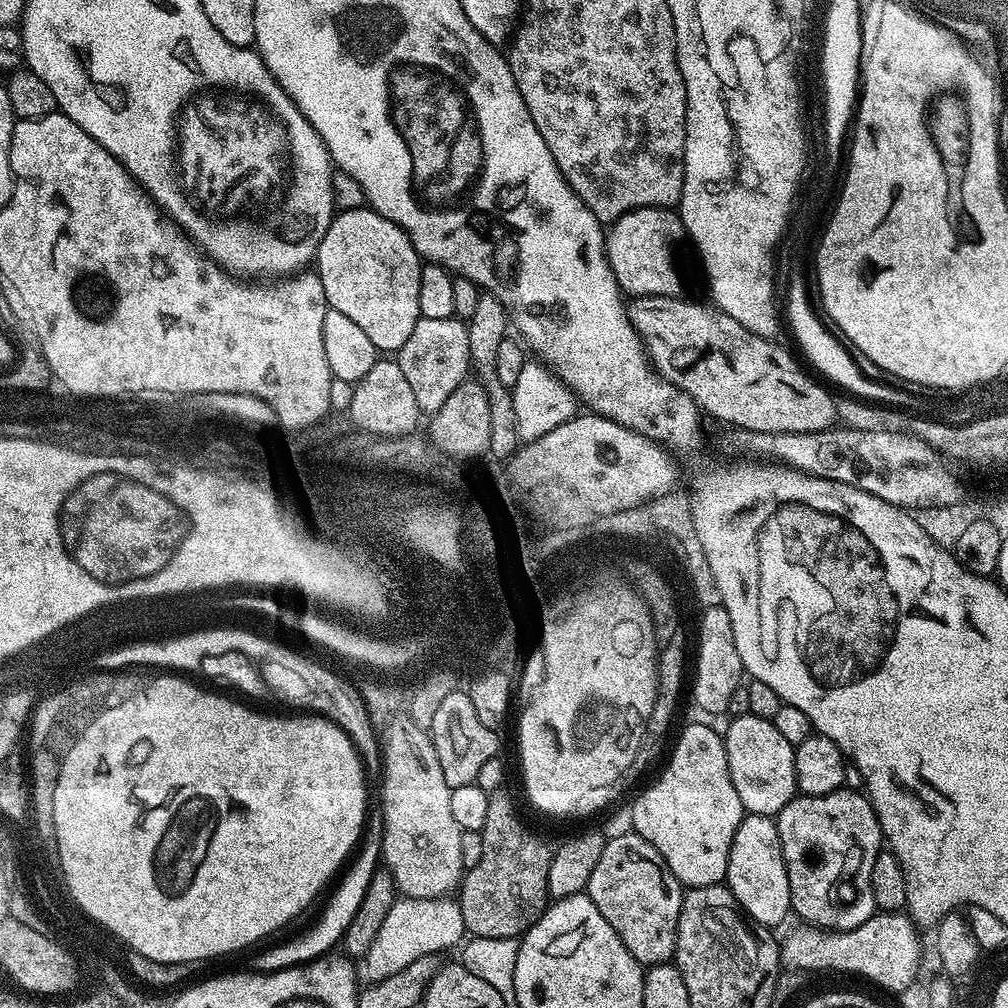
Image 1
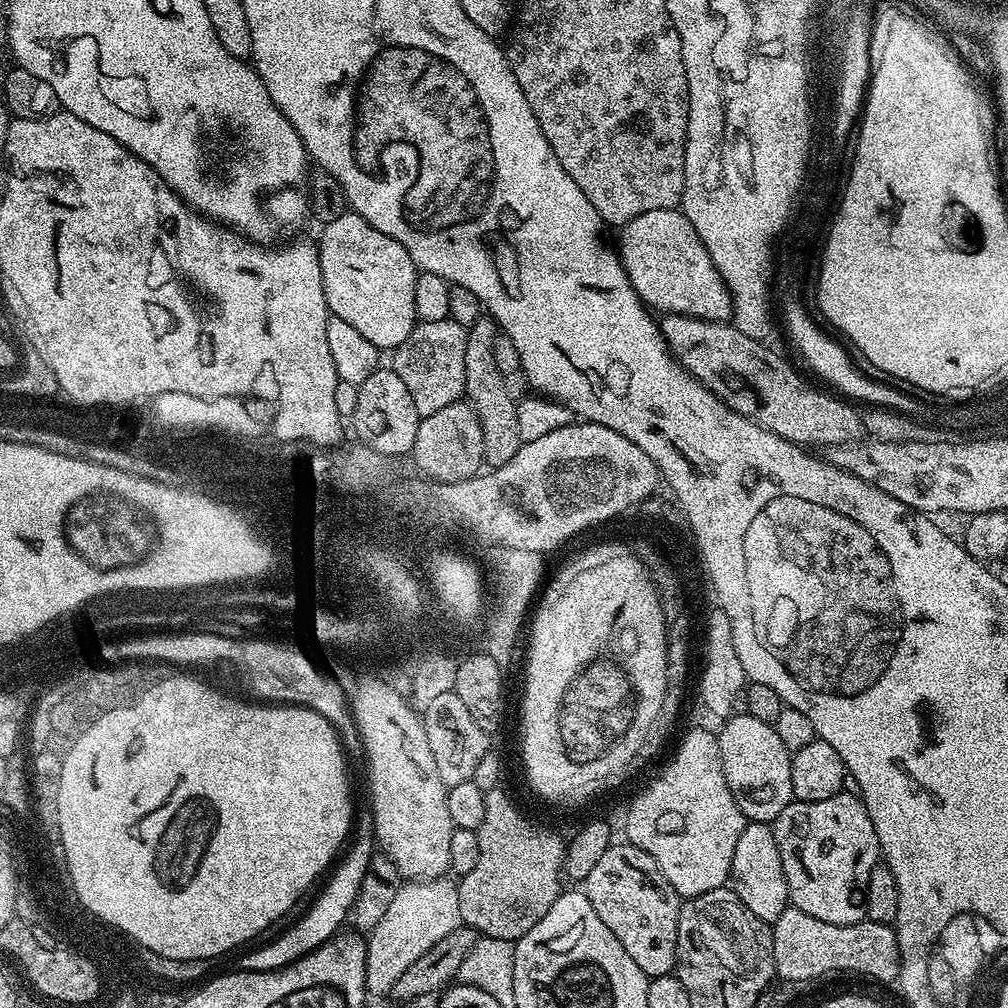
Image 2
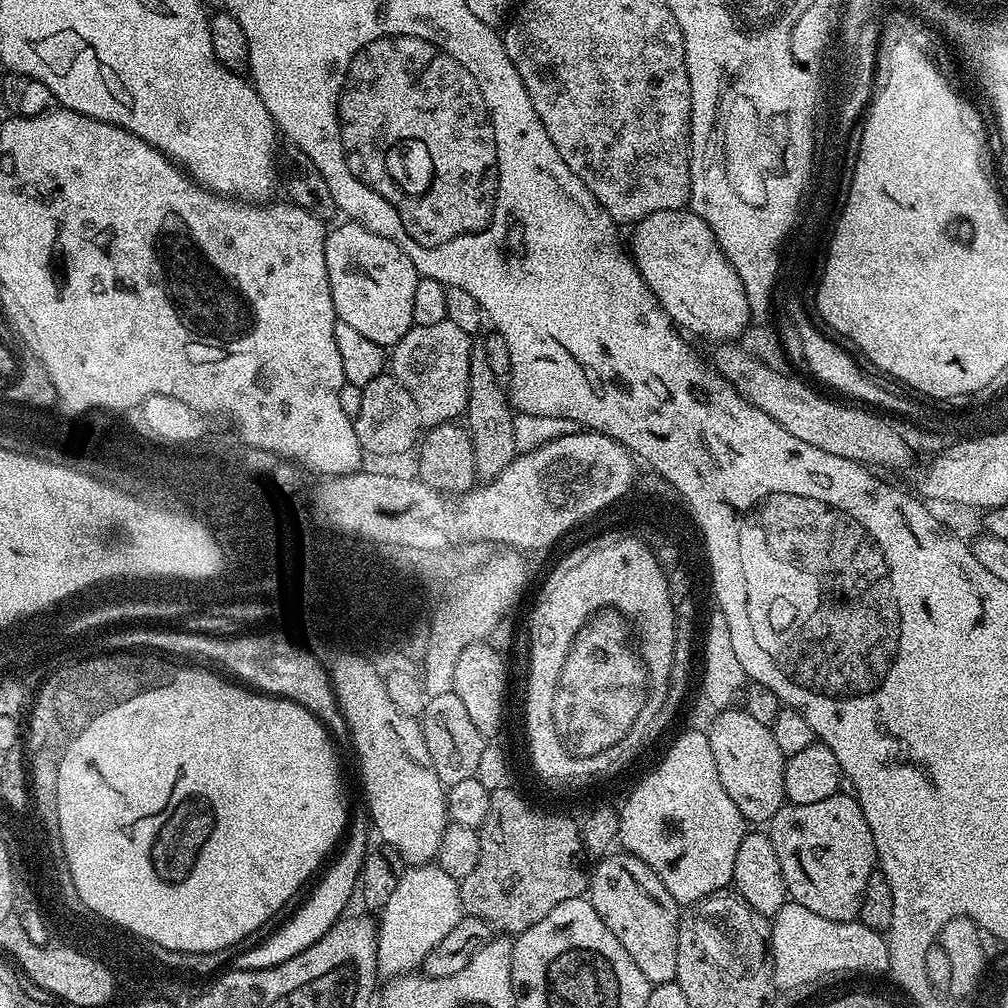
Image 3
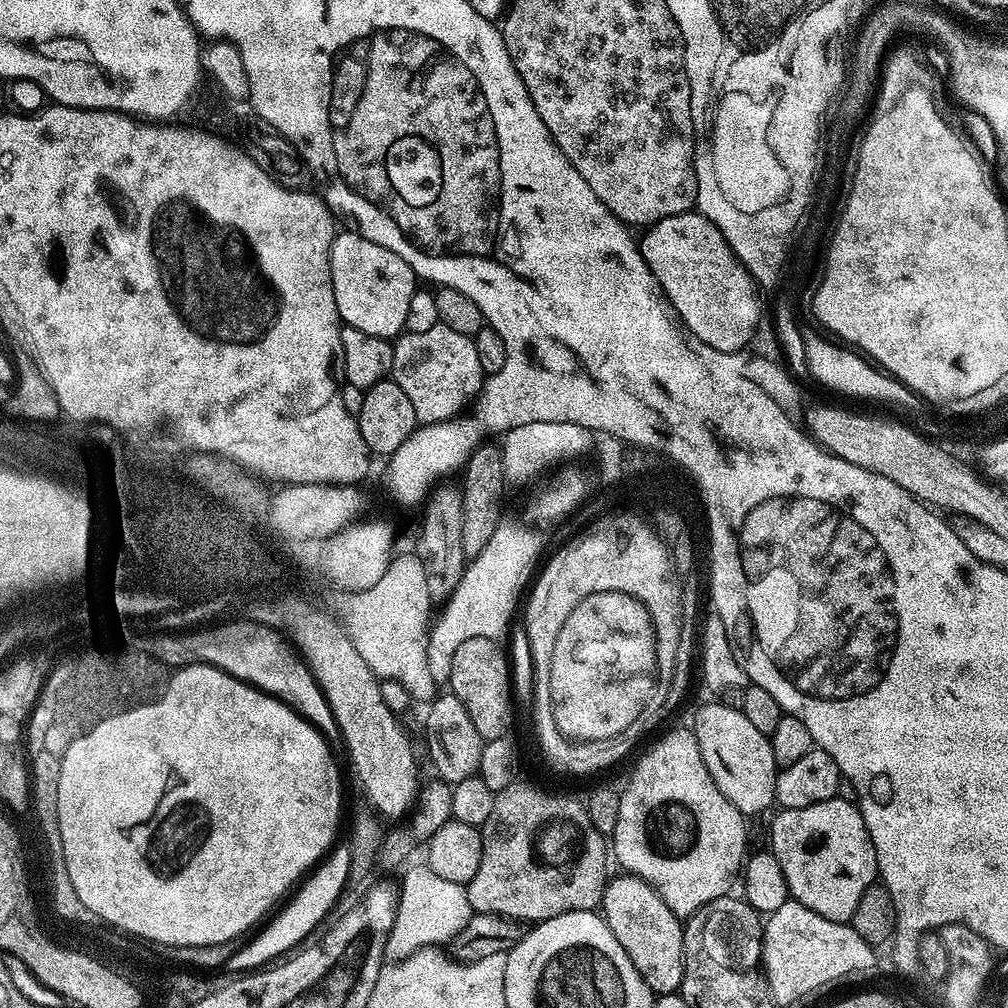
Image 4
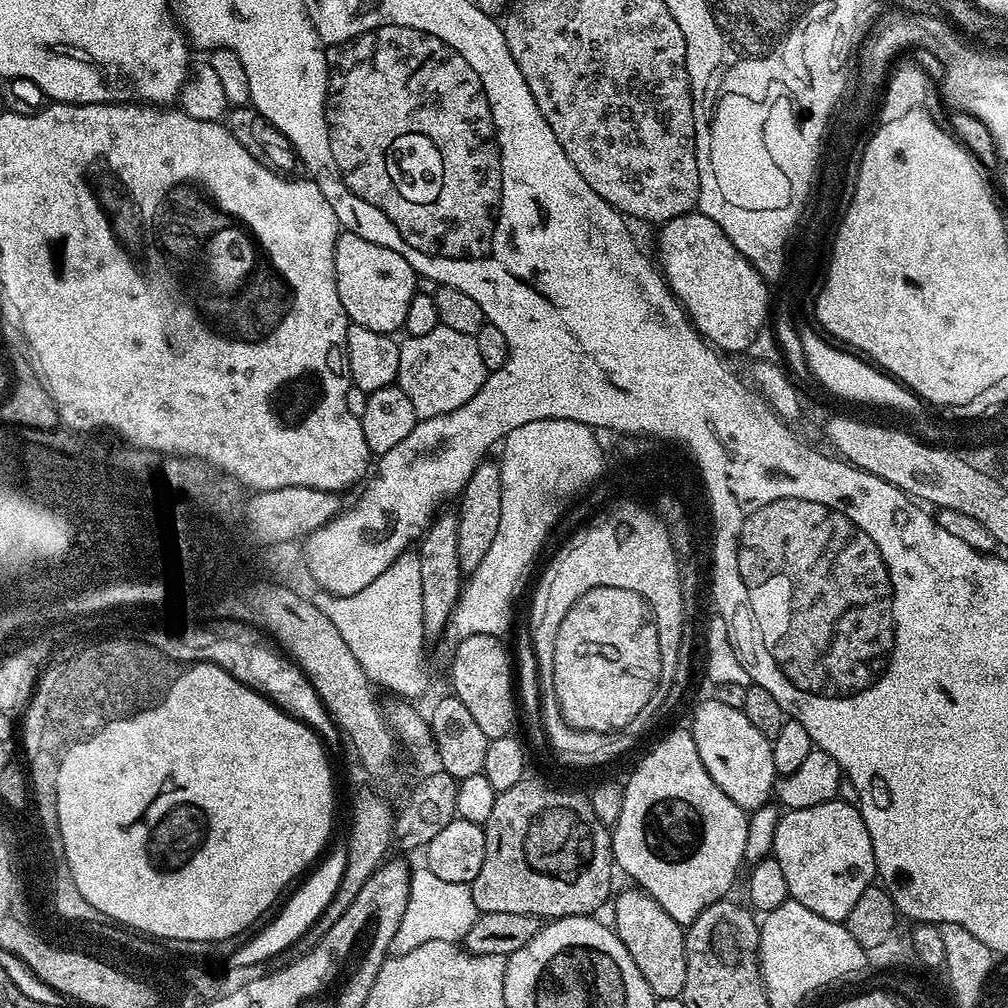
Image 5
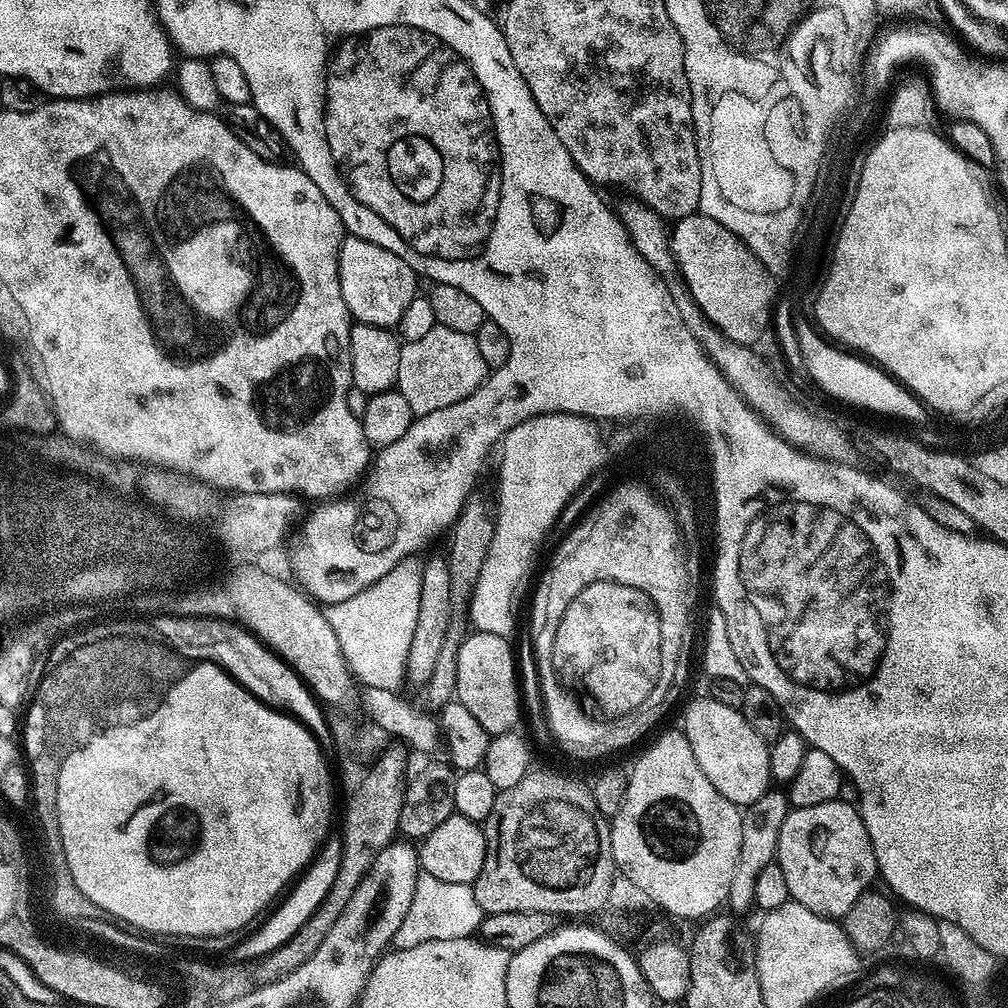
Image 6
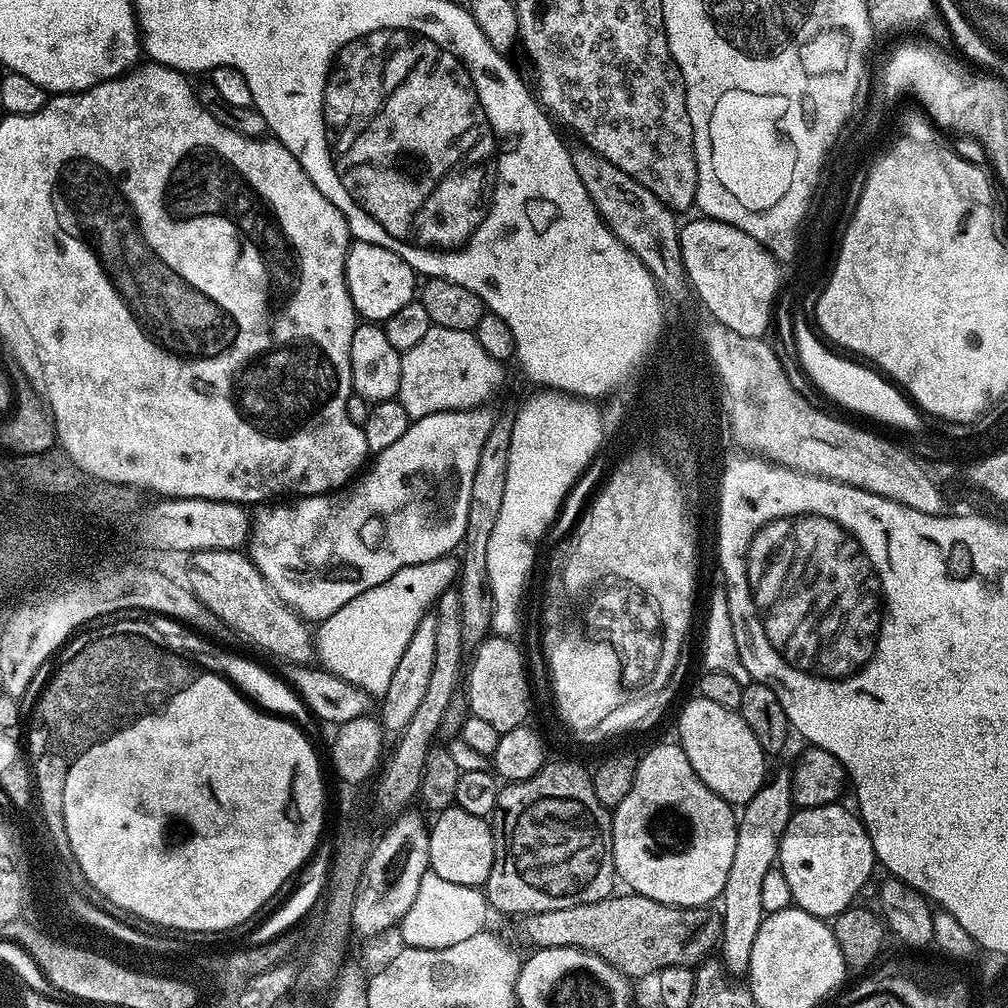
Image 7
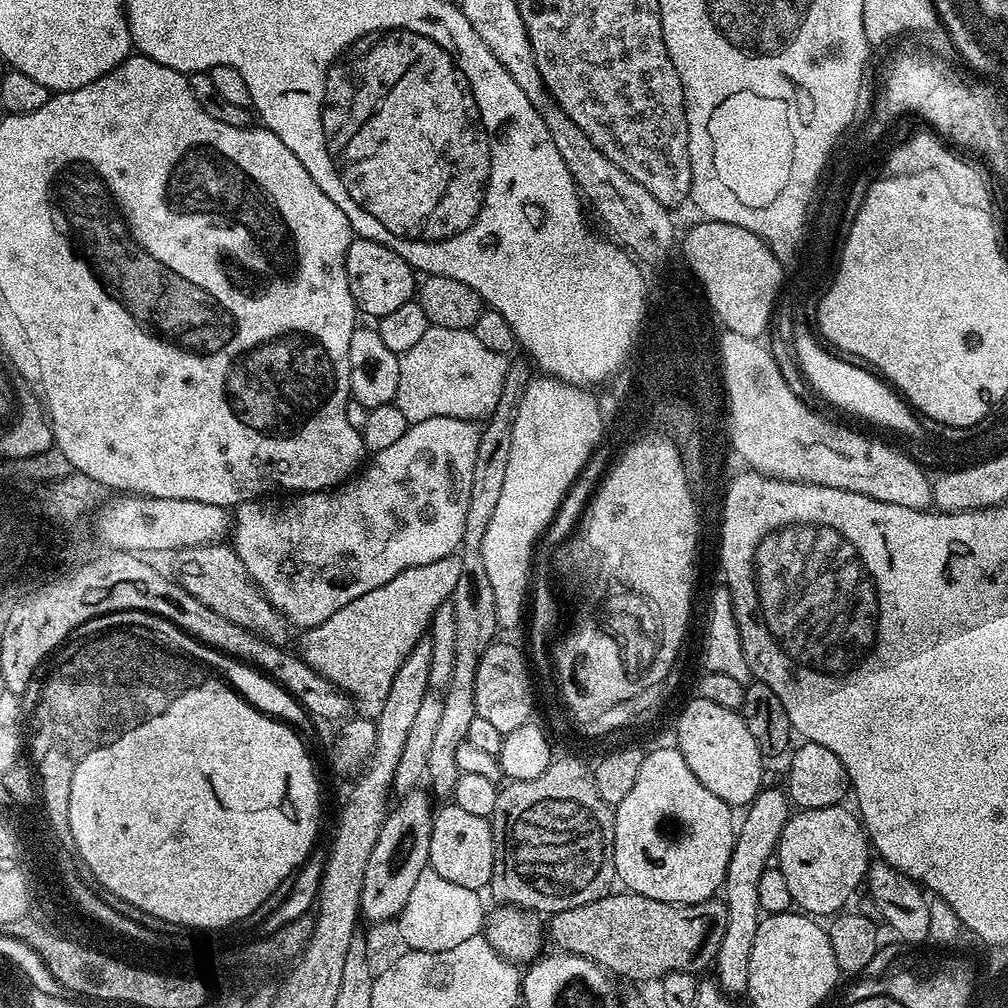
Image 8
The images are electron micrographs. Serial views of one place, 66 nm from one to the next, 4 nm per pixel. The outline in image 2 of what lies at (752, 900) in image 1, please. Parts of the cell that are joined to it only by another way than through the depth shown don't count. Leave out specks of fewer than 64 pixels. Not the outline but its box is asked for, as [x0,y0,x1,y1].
[730,823,790,922]

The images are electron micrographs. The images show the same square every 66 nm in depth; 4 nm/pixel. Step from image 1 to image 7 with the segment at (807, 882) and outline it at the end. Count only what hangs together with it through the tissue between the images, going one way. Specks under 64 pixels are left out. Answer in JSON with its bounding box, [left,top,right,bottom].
[778,802,878,918]

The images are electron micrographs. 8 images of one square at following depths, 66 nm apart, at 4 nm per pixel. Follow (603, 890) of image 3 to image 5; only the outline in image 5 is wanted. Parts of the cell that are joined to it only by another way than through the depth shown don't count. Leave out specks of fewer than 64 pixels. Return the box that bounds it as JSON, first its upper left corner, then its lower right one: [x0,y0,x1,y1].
[614,890,686,1000]

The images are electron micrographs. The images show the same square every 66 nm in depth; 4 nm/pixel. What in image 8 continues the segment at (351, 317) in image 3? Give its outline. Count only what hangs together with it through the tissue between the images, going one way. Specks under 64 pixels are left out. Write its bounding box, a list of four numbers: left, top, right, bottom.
[346,239,418,318]

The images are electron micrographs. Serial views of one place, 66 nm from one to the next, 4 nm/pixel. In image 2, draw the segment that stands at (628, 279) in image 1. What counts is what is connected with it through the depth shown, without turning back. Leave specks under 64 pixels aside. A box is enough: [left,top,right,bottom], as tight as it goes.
[618,207,732,321]

